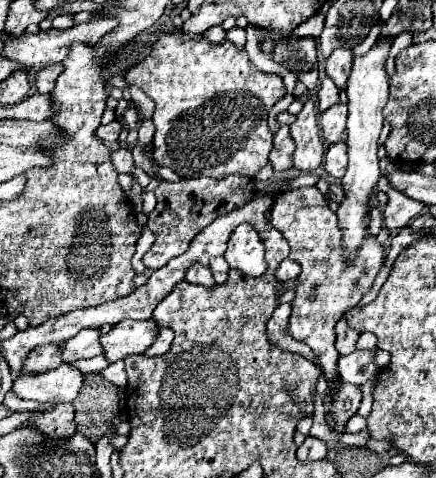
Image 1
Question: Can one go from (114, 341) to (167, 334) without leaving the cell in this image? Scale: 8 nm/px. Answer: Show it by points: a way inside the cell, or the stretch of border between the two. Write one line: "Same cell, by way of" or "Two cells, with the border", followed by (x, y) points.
Two cells, with the border (144, 354), (144, 352), (155, 343), (159, 335), (159, 327)

